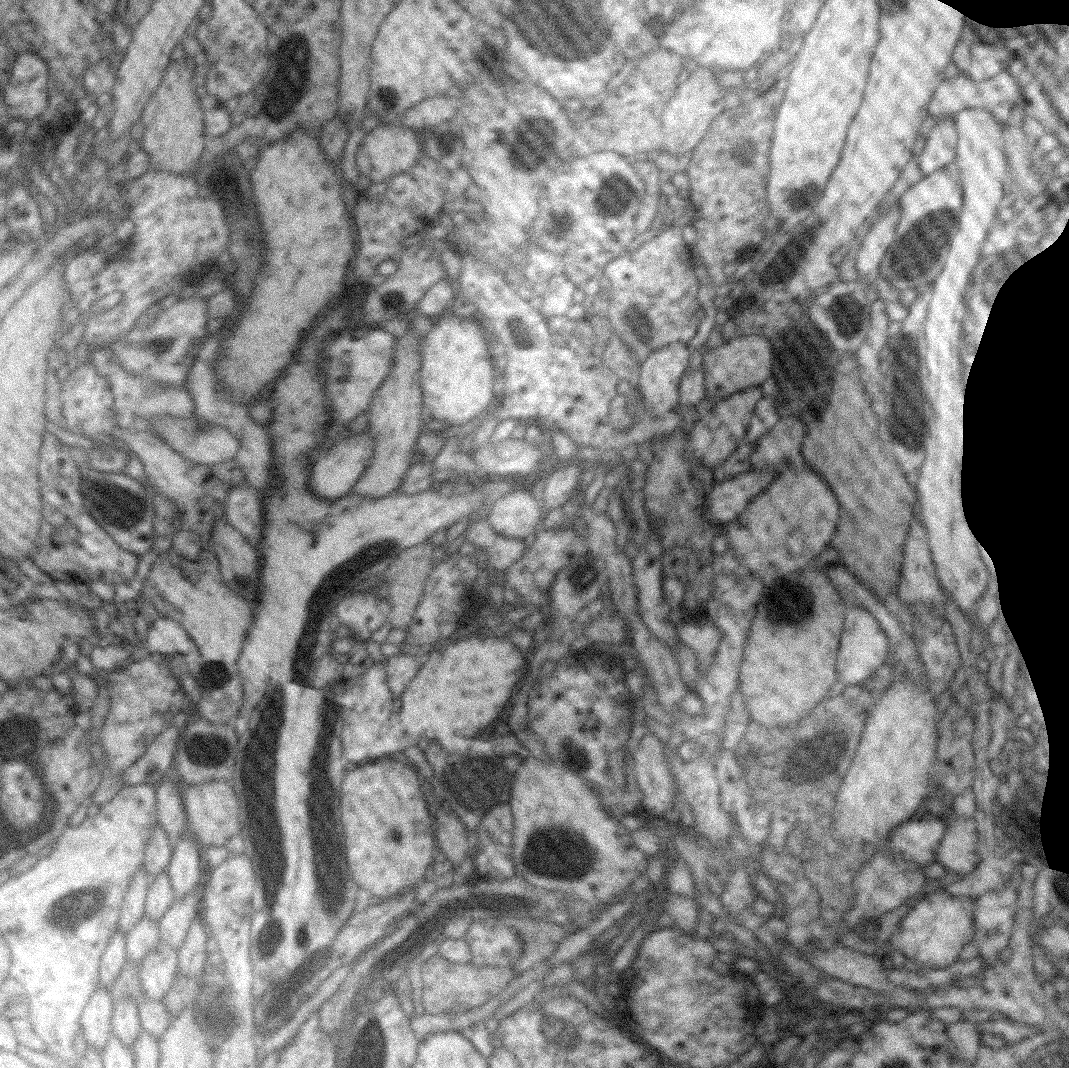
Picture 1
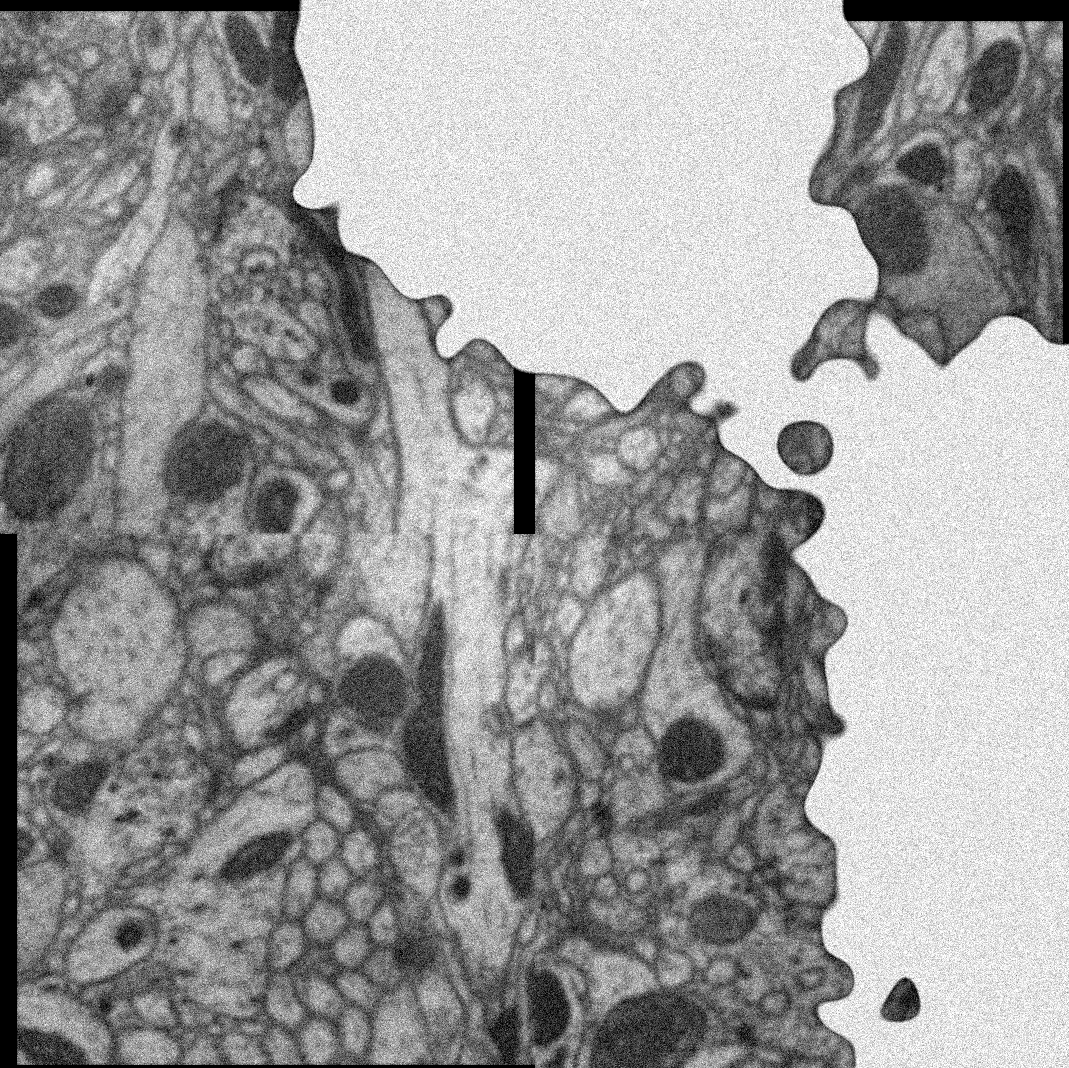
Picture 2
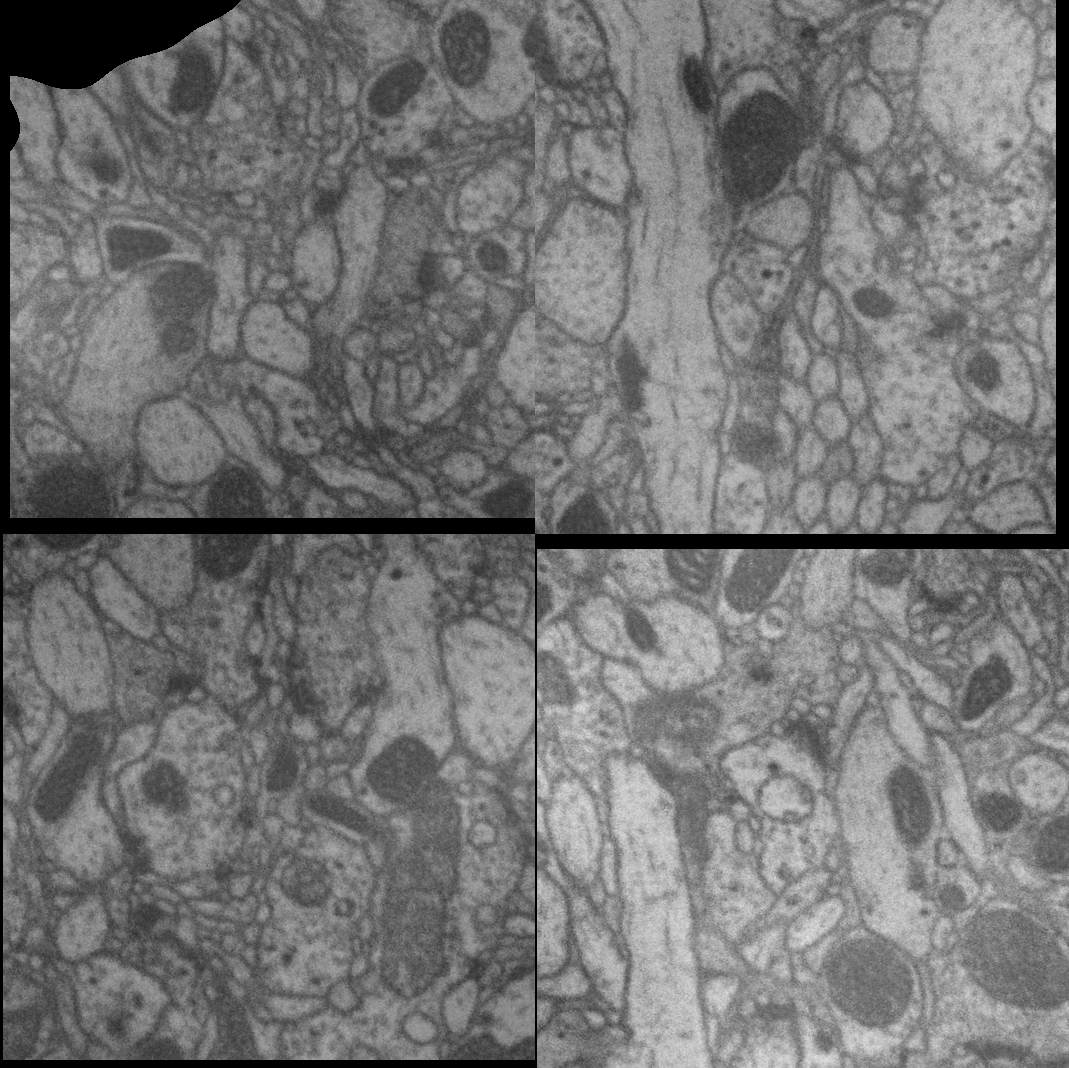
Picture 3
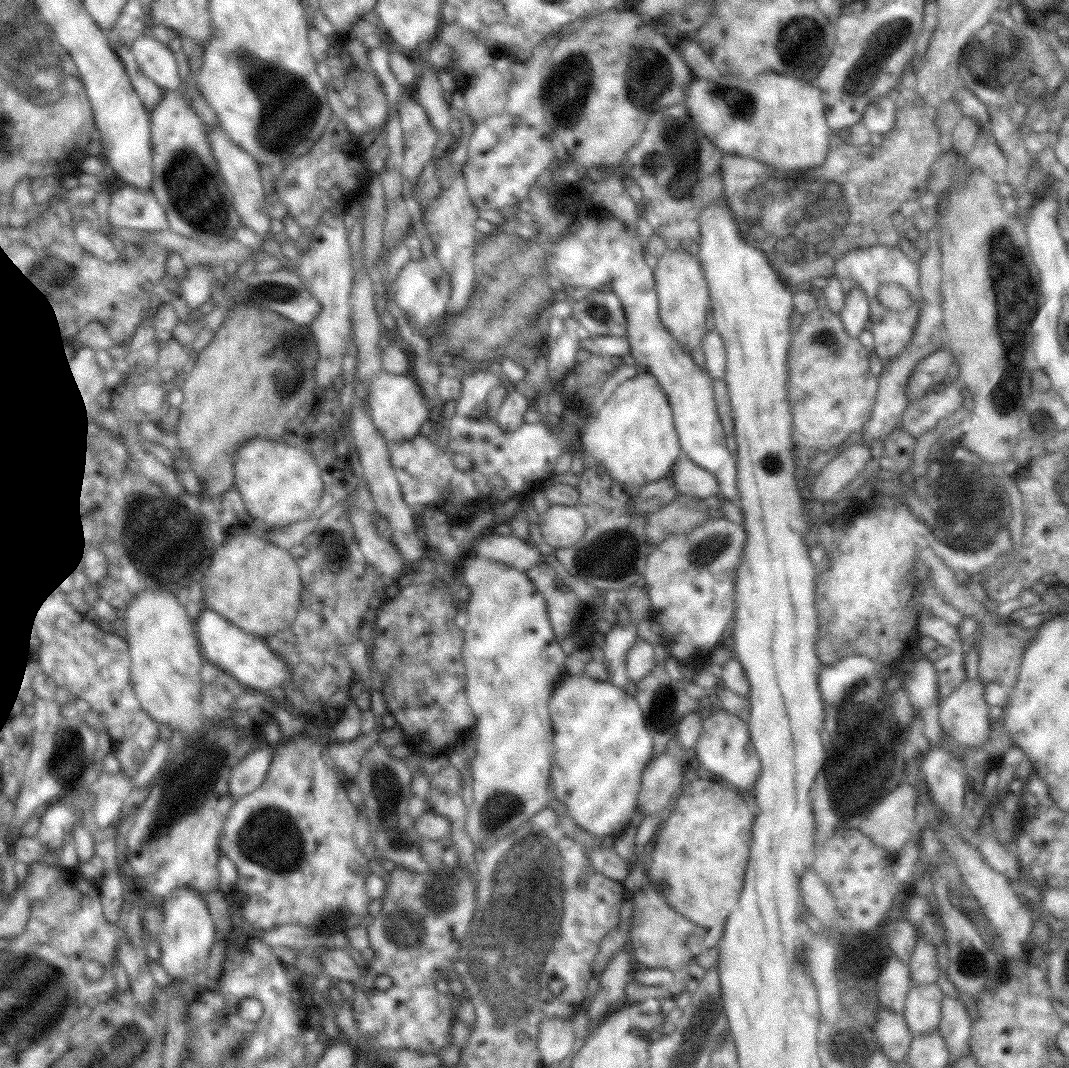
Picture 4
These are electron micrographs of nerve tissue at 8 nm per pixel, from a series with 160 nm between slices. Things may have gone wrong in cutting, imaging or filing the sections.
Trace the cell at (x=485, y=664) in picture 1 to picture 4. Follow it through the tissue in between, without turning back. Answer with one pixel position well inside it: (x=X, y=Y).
(x=602, y=746)

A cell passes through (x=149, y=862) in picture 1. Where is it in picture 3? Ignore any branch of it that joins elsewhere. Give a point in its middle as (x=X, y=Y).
(x=826, y=322)

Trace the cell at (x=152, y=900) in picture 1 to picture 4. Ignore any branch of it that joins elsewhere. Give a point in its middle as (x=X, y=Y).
(x=922, y=1009)

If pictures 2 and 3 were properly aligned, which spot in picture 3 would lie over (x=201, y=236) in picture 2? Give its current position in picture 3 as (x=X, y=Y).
(x=849, y=763)

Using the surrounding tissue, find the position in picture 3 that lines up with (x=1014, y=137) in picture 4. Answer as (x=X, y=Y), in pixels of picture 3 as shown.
(x=903, y=637)

